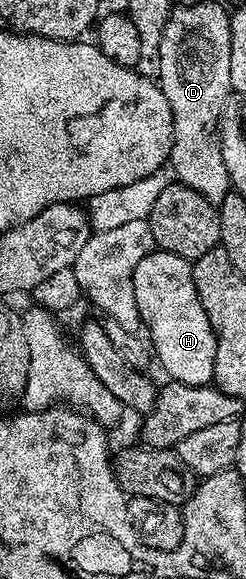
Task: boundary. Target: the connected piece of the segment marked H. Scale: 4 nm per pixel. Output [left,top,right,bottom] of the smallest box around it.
[133,249,216,385]

